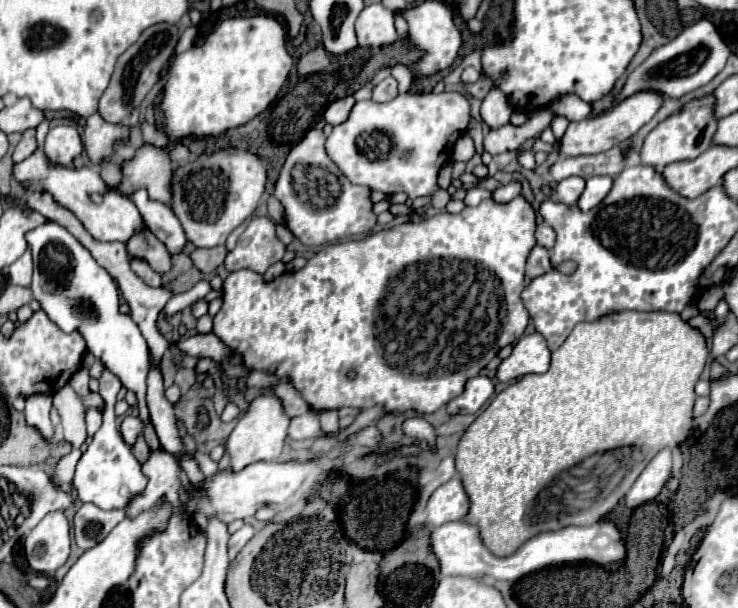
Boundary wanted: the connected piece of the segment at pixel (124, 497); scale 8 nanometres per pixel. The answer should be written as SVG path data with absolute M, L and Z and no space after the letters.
M105 370L99 378L99 388L101 388L99 394L105 400L103 424L95 432L95 436L93 436L91 444L87 446L87 450L83 452L81 460L77 462L73 486L75 486L77 496L79 496L81 502L93 502L103 510L113 510L113 508L125 508L129 498L145 488L147 478L143 476L141 466L139 466L137 458L133 456L131 448L121 442L121 436L117 432L117 422L115 422L117 416L113 412L113 406L117 402L115 396L121 388L121 382L117 382L117 378L113 378L113 374L109 374L109 370Z

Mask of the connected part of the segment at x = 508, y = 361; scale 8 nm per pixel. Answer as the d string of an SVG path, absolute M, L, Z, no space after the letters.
M535 332L529 336L521 336L513 346L511 356L505 358L497 368L497 380L511 382L525 374L543 374L549 368L549 360L551 352L541 334Z

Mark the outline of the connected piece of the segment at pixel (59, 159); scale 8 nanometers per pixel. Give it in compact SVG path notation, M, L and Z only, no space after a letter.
M55 126L45 138L45 154L61 166L69 166L83 154L83 142L73 126Z

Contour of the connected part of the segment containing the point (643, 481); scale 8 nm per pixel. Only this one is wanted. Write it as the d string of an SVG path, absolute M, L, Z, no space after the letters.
M663 448L653 460L645 466L641 476L635 480L631 490L627 492L625 500L629 508L637 508L643 502L655 500L665 486L667 478L671 474L671 448Z

